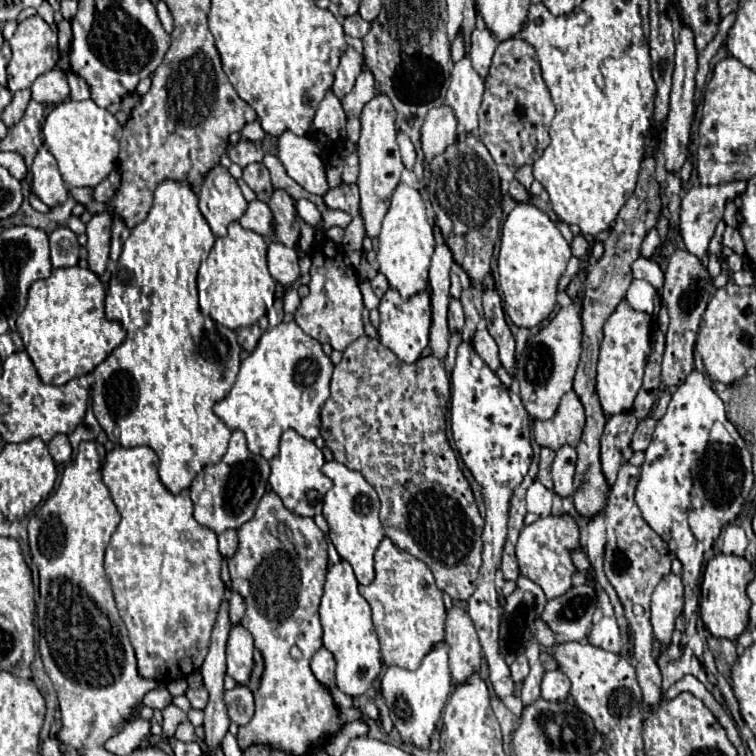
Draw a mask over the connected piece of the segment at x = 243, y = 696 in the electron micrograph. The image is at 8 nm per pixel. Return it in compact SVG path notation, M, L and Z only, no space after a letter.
M235 686L233 690L225 692L225 704L231 710L231 720L237 726L245 726L255 712L255 700L253 700L253 692L247 686Z

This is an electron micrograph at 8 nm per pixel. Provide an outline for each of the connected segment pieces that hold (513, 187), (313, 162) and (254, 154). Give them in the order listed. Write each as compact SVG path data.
M511 180L509 182L509 194L517 200L517 202L527 202L529 200L529 192L525 190L525 186L517 180Z
M285 132L279 136L279 160L283 162L287 174L303 186L307 192L325 196L329 190L329 180L325 174L325 162L321 150L311 138Z
M241 138L235 146L231 146L227 150L227 154L229 154L231 162L239 164L241 168L245 168L247 164L253 164L253 162L261 162L265 156L265 152L261 150L261 146L257 142L251 142L245 138Z

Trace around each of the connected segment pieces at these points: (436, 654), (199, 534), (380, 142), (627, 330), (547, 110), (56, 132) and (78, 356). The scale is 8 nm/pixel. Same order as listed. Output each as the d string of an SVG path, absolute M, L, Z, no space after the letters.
M441 642L441 644L437 644L437 648L433 652L429 652L423 658L423 662L417 670L409 672L399 666L389 666L381 678L381 690L387 700L393 726L397 728L401 740L415 748L431 746L431 736L435 732L437 720L441 718L443 706L453 688L449 664L447 664L447 650L449 650L447 644Z
M115 446L111 452L107 452L101 474L121 514L121 522L107 546L105 570L111 580L117 610L135 648L141 676L167 684L169 680L187 678L201 668L225 586L219 576L221 560L217 550L217 534L209 532L209 528L201 528L195 522L189 490L175 496L163 486L157 474L157 466L159 458L149 446Z
M377 92L371 102L365 104L361 112L361 138L357 142L357 156L361 162L361 172L359 172L359 192L361 192L361 216L365 220L365 230L367 236L375 238L381 230L381 222L385 212L389 210L389 200L401 180L401 172L405 170L401 162L401 154L395 142L397 126L395 126L395 108L389 100L387 94Z
M625 298L607 318L603 326L605 336L601 342L597 364L597 394L605 416L631 410L635 396L643 384L645 366L649 362L647 358L651 354L651 328L653 328L653 316L633 310Z
M519 36L499 42L485 78L485 94L477 128L477 136L491 152L493 160L513 168L533 164L549 146L549 124L553 116L555 106L551 102L549 88L541 78L535 48Z
M65 100L49 112L43 124L43 136L45 136L43 144L55 156L61 176L69 188L73 186L95 188L109 176L109 172L117 164L121 132L123 128L117 122L117 118L105 108L99 108L93 100L83 102Z
M55 268L49 278L29 288L25 310L17 318L17 332L45 384L63 386L73 378L89 374L125 340L119 322L105 318L105 286L89 268Z

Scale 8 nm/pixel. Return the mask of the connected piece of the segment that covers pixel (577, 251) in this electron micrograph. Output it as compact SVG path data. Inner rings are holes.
M577 234L577 236L573 238L573 242L571 242L571 250L573 250L573 256L577 256L577 258L583 260L583 268L585 268L587 262L589 262L589 254L587 254L589 244L587 244L587 240L585 240L581 234Z

